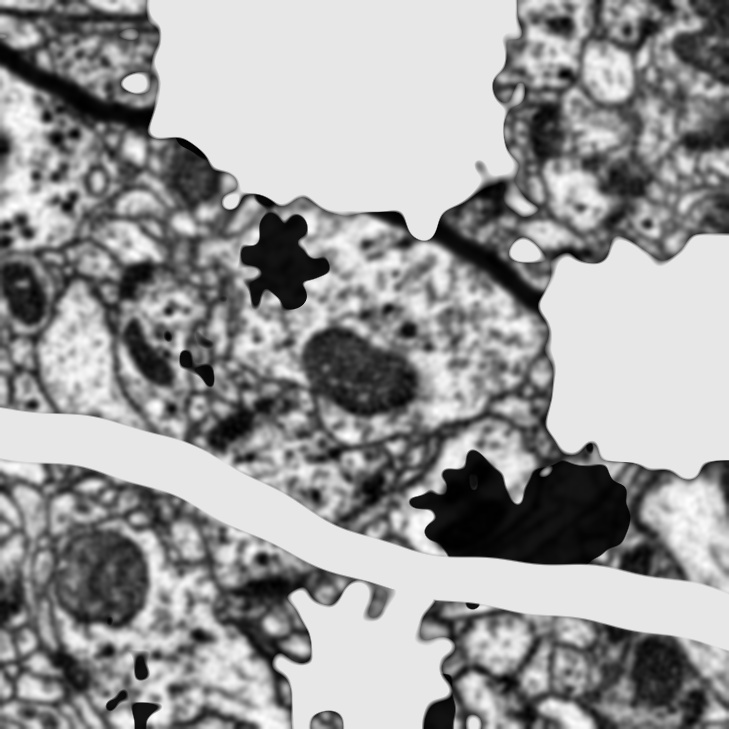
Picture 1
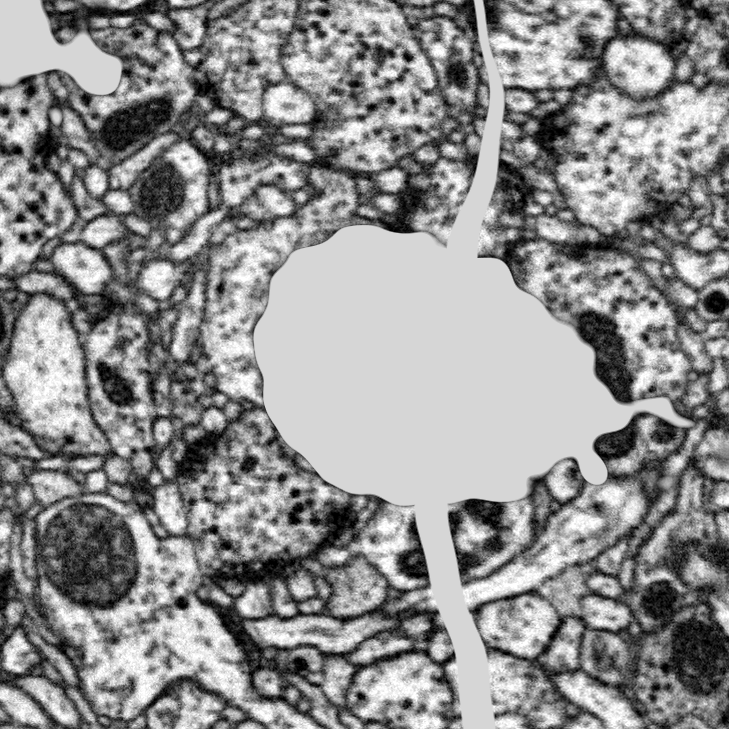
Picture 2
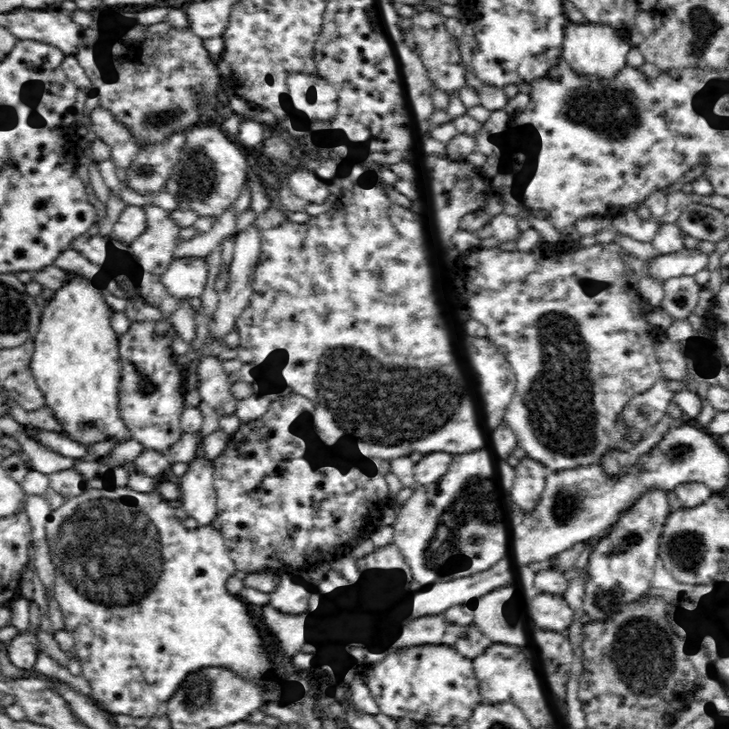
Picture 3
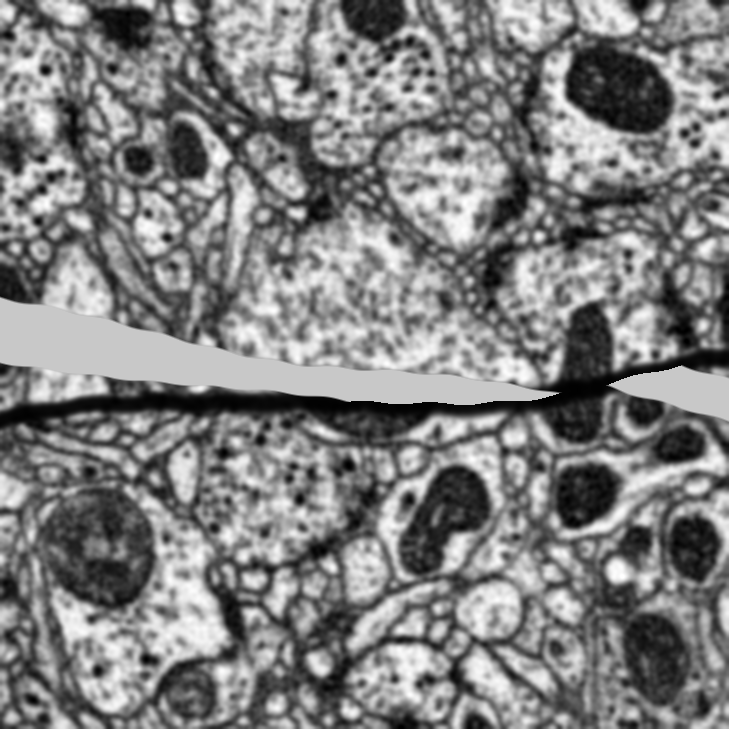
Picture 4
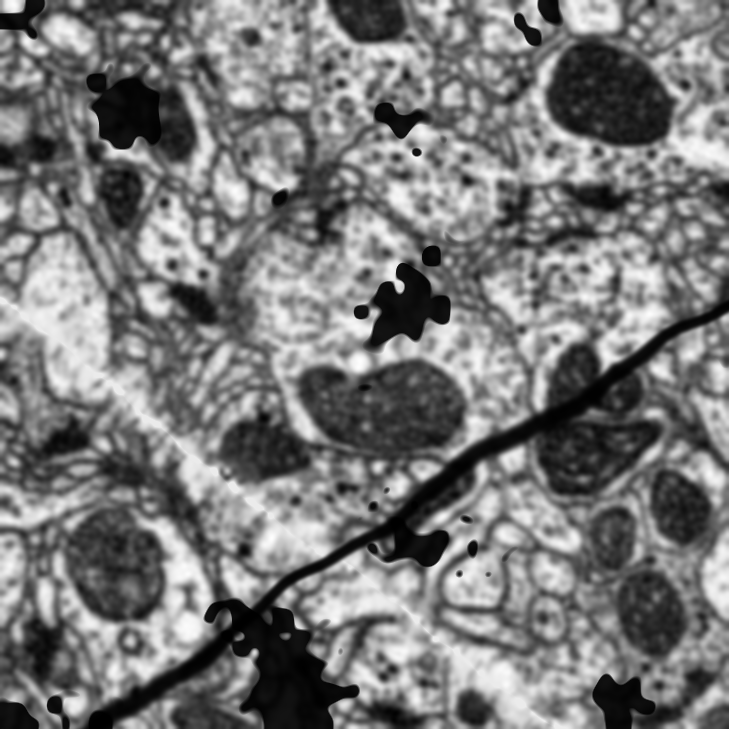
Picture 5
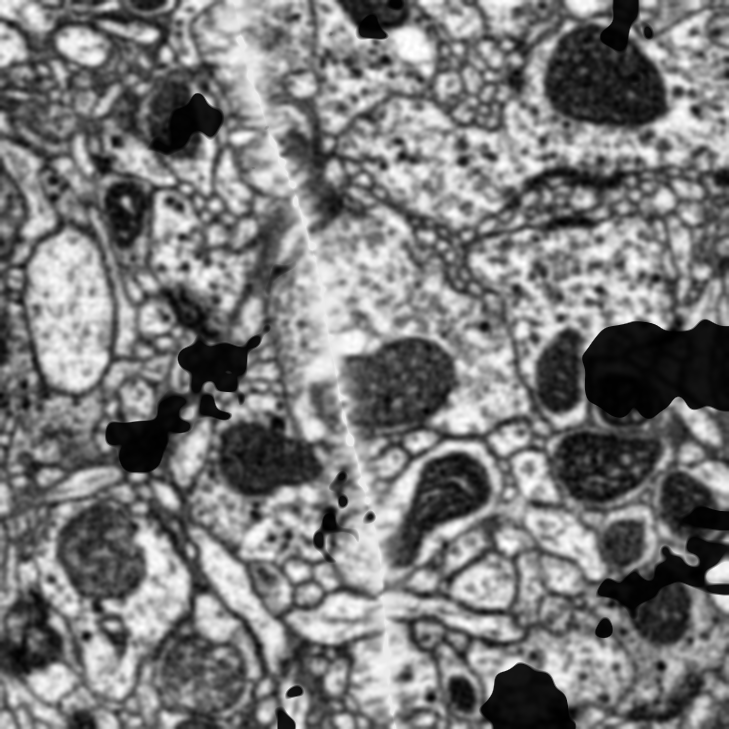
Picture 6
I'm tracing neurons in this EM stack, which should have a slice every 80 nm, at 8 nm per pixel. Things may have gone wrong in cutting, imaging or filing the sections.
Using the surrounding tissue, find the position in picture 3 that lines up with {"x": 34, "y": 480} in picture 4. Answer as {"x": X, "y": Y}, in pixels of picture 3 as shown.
{"x": 42, "y": 485}

